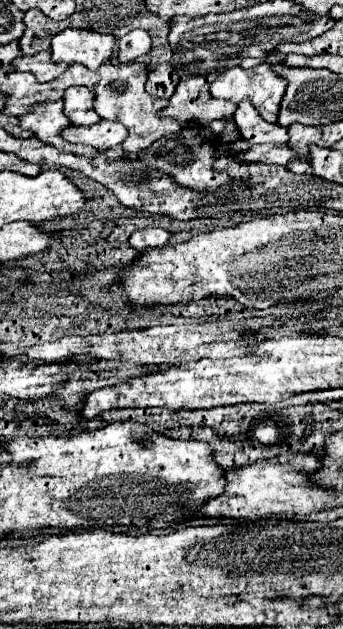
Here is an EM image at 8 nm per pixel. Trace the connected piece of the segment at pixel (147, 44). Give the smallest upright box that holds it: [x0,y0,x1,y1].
[119,30,152,62]

